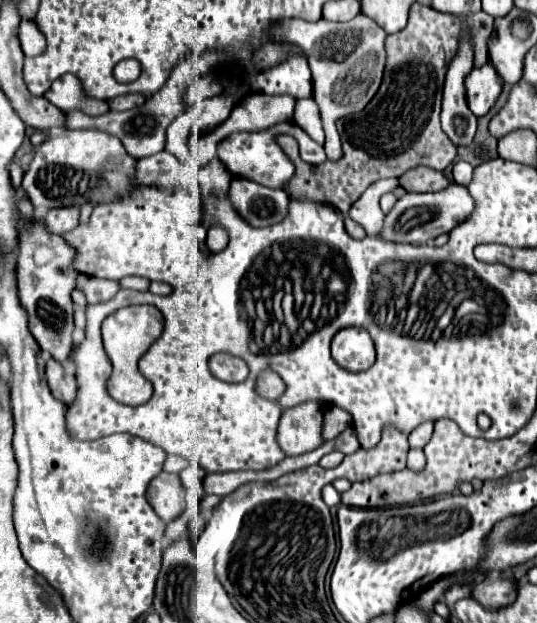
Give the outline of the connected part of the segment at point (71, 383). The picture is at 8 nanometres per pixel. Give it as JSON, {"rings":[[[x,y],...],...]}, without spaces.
{"rings":[[[55,359],[47,361],[47,383],[55,399],[59,399],[63,405],[71,407],[73,399],[77,397],[77,383],[75,377],[69,377],[69,373],[63,369],[61,363]]]}

